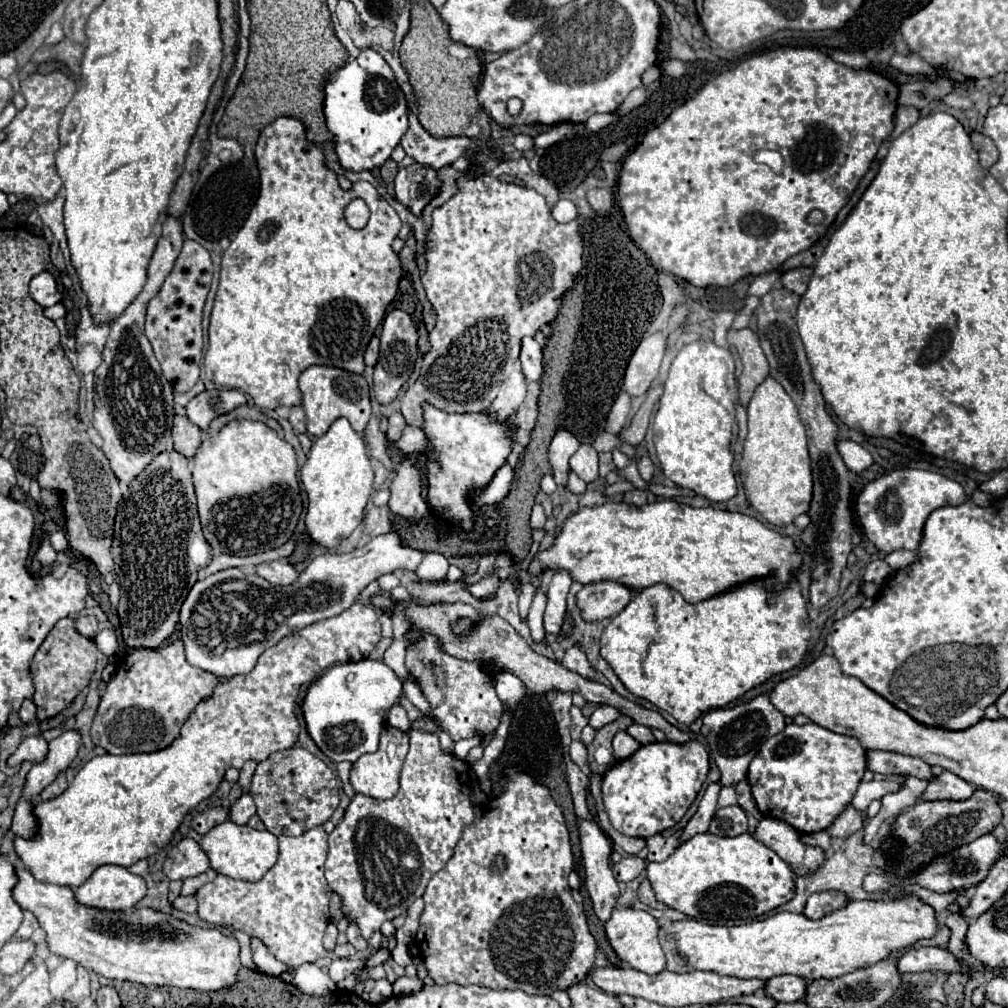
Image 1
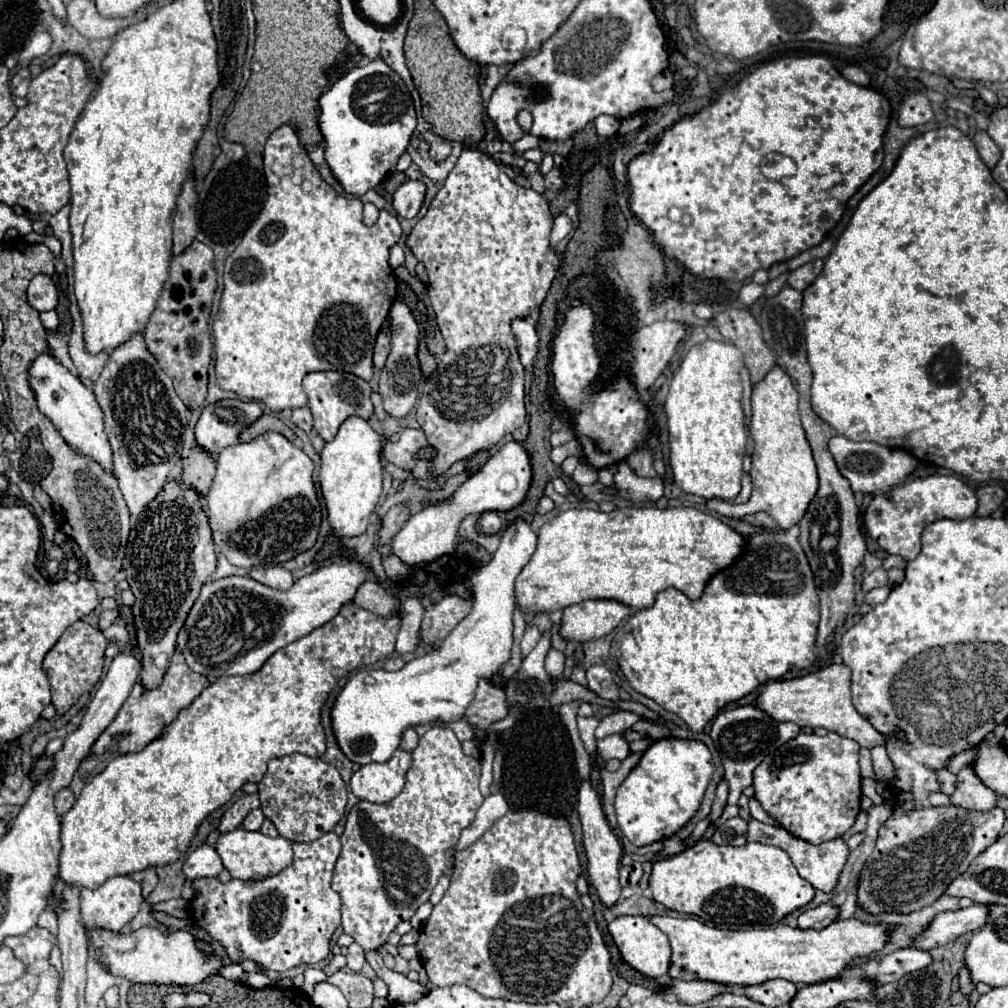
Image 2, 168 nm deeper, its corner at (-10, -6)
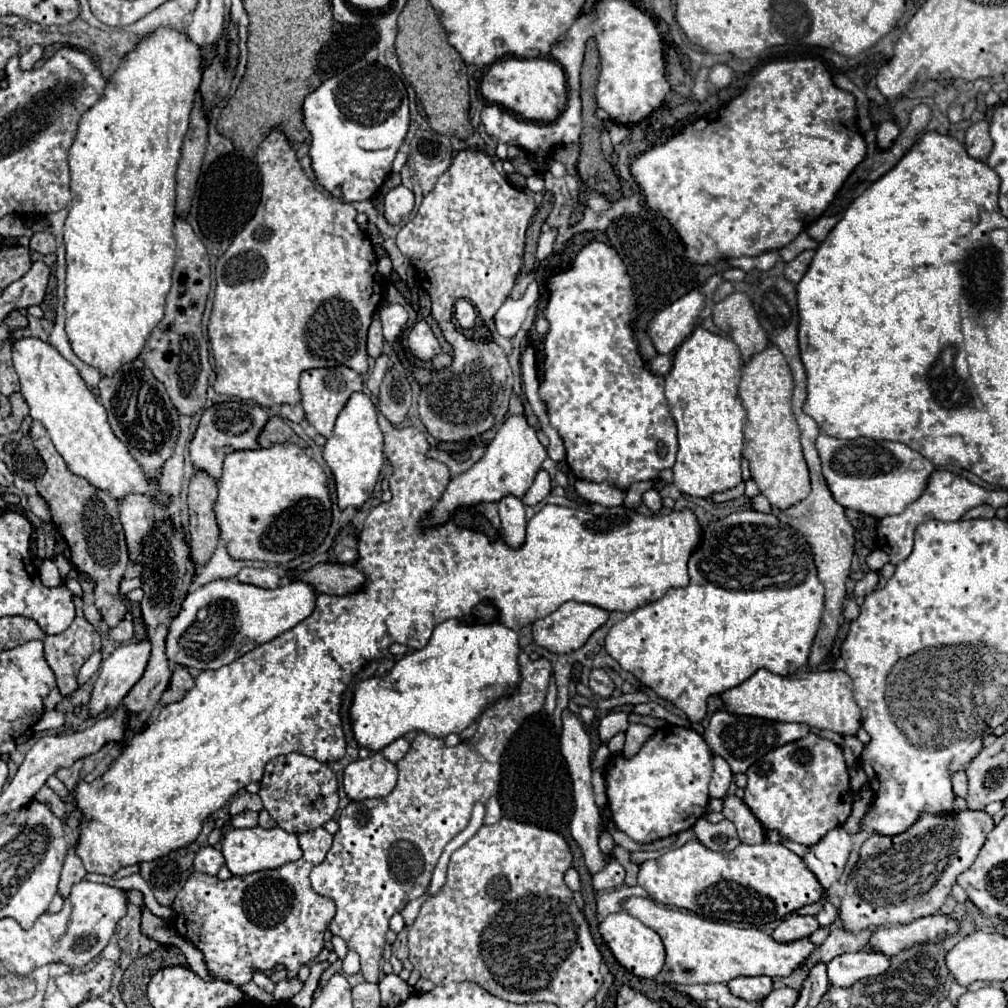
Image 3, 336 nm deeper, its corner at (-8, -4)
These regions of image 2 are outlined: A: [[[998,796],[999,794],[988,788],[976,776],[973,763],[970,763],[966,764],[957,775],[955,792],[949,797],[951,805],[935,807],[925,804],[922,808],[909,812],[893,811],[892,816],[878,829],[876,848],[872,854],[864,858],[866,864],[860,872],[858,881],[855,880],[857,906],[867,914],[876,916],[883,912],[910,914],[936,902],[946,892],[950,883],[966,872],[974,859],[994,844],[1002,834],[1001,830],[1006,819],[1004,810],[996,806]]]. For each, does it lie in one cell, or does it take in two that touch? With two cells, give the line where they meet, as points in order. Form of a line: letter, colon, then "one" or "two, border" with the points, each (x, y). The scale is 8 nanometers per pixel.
A: two, border (951, 805), (959, 805), (971, 811), (987, 811), (996, 806)

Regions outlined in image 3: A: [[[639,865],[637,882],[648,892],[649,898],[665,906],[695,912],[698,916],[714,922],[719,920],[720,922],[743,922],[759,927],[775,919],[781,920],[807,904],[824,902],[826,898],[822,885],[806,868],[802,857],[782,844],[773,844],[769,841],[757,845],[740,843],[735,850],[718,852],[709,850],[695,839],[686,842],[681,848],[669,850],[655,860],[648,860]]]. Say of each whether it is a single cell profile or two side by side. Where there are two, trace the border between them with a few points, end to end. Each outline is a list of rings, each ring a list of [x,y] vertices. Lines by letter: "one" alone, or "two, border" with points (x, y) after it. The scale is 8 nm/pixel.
A: one

